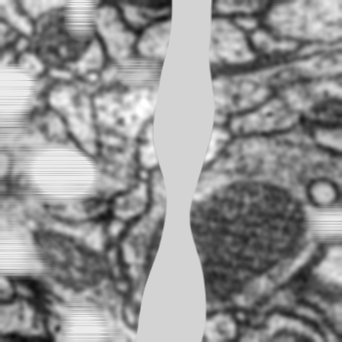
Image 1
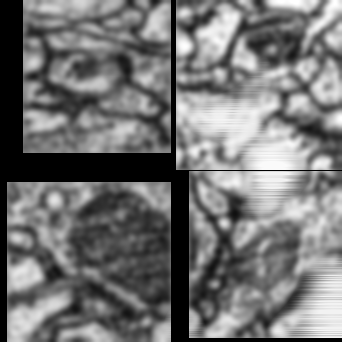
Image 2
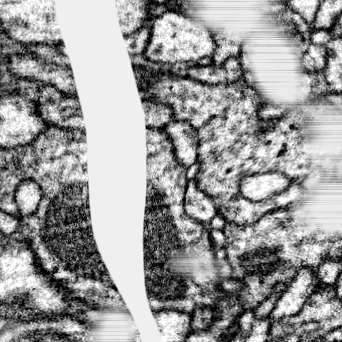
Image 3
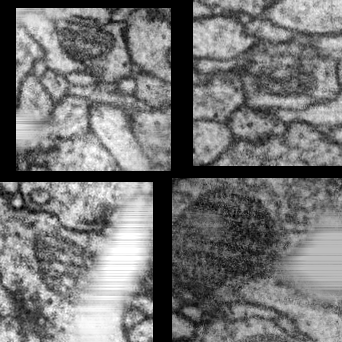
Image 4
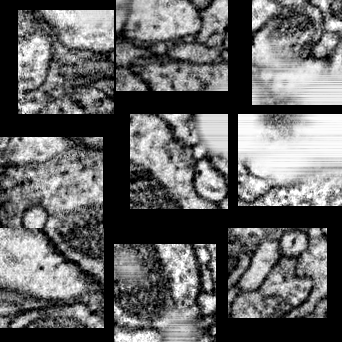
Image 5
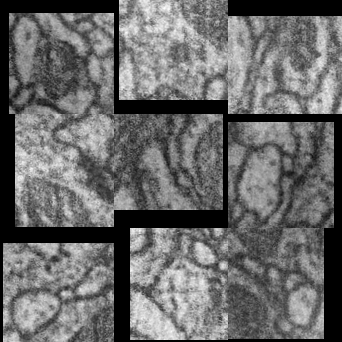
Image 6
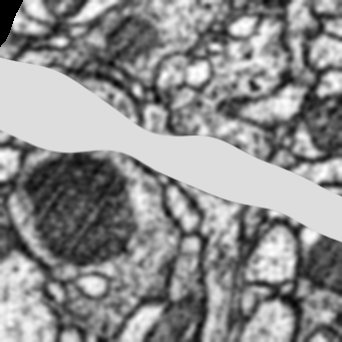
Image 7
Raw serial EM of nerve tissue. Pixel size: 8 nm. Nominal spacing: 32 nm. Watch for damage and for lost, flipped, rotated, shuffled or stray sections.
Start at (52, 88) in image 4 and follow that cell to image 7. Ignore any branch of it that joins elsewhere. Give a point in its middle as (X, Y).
(327, 83)

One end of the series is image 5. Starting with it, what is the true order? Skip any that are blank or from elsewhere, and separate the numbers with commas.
5, 3, 7, 1, 2, 6, 4

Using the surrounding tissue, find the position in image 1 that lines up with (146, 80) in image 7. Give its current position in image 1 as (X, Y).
(96, 229)

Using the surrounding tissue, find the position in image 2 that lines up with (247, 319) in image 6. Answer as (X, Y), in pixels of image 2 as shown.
(152, 280)

